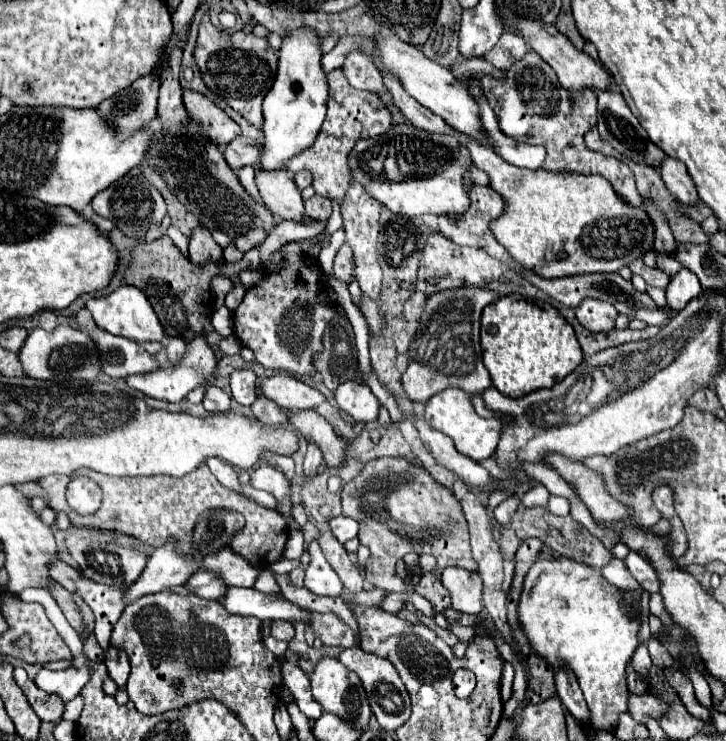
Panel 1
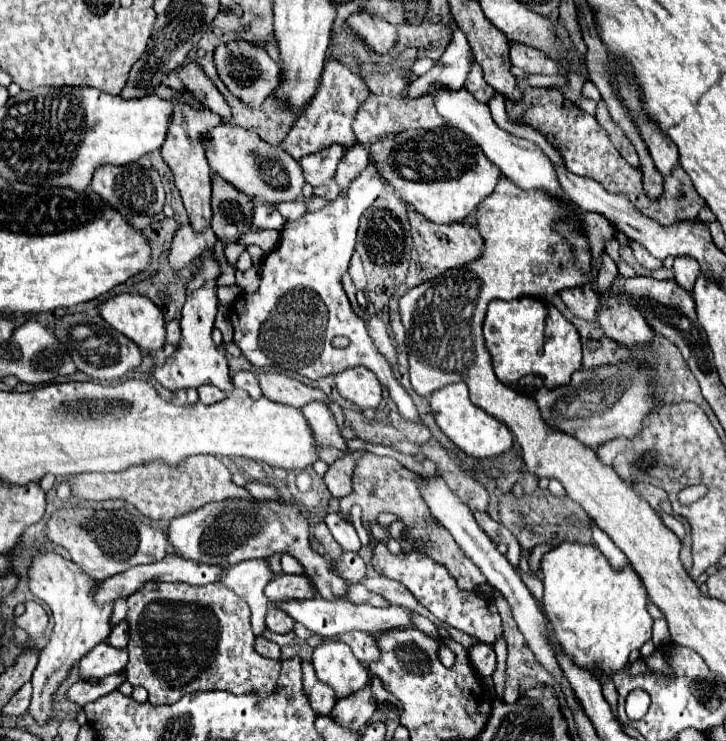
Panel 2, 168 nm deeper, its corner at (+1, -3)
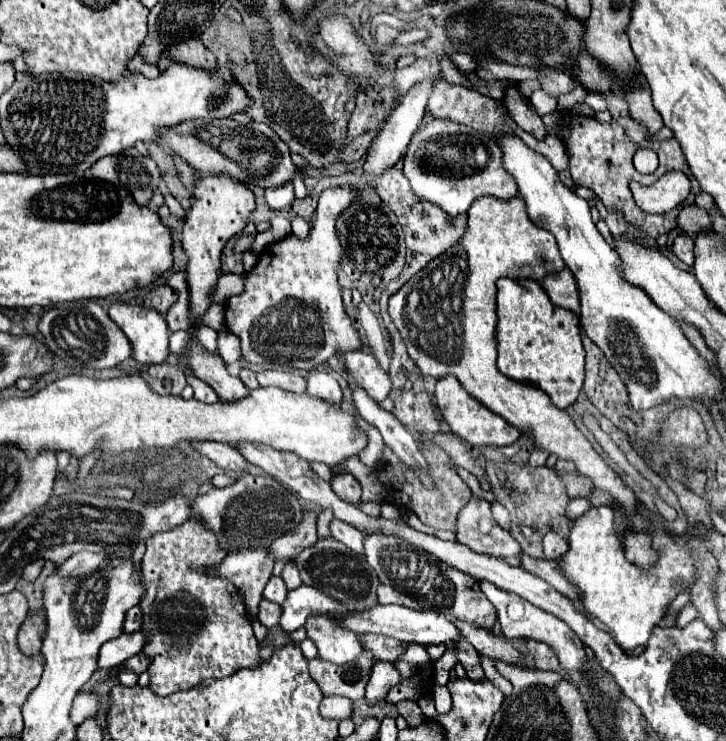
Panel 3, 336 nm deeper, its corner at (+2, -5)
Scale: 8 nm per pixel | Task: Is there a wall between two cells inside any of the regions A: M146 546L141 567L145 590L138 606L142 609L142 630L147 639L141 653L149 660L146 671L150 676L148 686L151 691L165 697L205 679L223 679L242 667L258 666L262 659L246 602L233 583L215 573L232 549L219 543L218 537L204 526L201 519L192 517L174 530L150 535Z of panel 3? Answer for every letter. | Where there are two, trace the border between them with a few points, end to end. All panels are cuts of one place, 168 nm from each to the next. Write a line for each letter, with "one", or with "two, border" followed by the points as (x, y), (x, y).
A: one

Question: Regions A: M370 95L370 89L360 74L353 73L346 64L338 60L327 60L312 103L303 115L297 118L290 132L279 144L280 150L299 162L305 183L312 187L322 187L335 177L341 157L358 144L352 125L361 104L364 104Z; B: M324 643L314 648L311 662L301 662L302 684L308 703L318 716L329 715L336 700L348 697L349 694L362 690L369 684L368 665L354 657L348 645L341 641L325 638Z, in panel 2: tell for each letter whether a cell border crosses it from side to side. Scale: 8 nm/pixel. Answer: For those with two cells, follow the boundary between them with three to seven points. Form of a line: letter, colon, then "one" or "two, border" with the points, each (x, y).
A: two, border (345, 151), (339, 143), (336, 143), (317, 152), (306, 154), (299, 162)
B: two, border (311, 662), (315, 676), (333, 690), (336, 699)

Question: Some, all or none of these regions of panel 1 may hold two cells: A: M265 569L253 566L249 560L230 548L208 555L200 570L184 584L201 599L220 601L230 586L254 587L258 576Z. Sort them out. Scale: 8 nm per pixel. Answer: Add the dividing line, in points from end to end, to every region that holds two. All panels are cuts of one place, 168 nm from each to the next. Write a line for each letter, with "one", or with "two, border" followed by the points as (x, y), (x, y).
A: two, border (200, 569), (216, 571), (230, 585)

